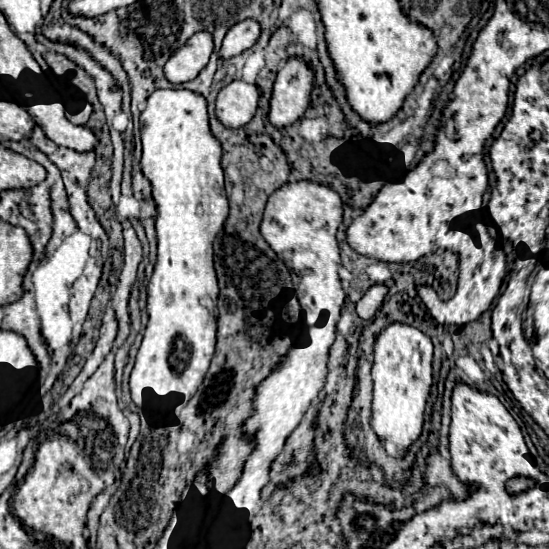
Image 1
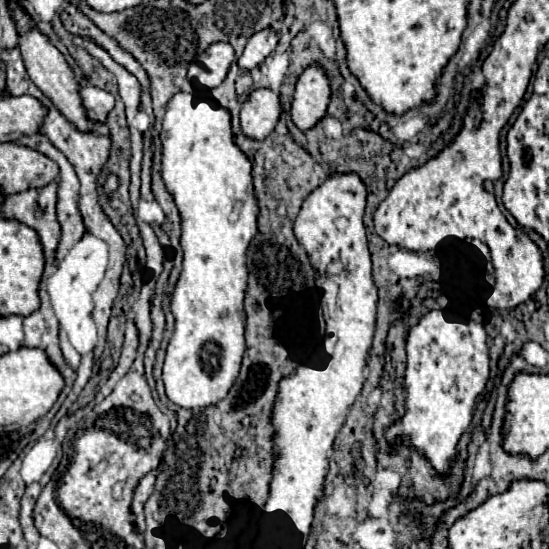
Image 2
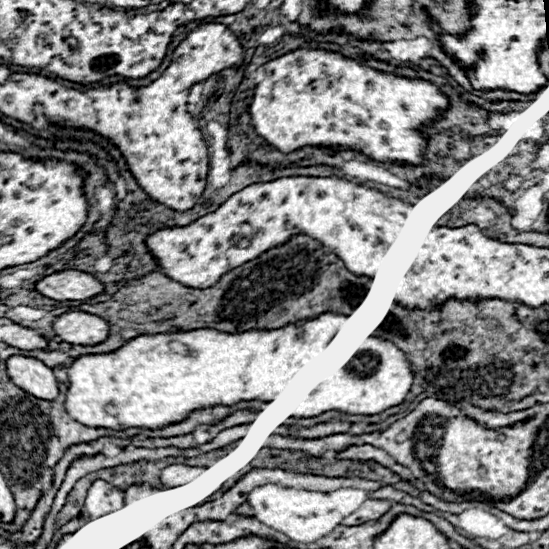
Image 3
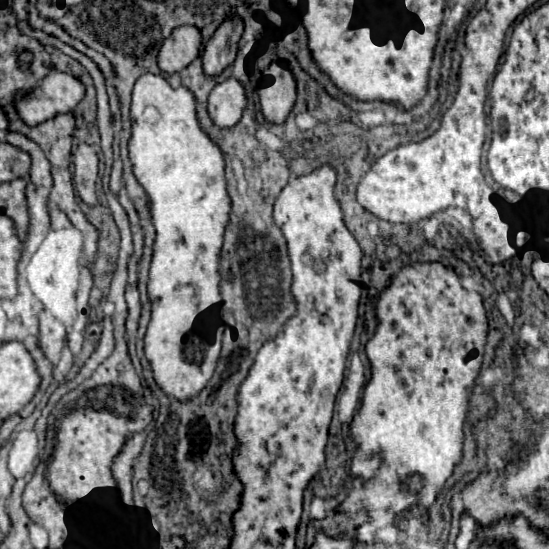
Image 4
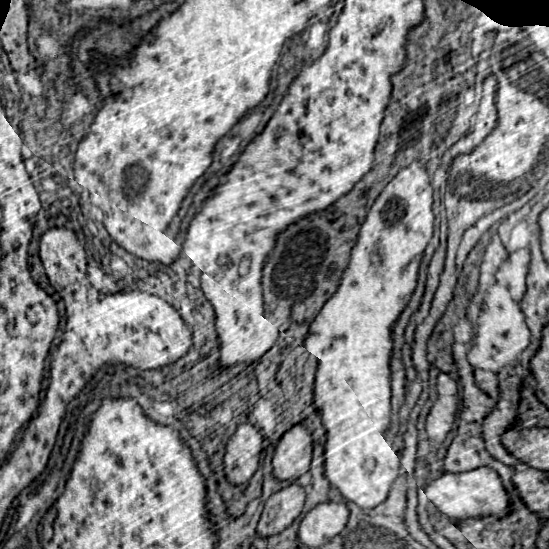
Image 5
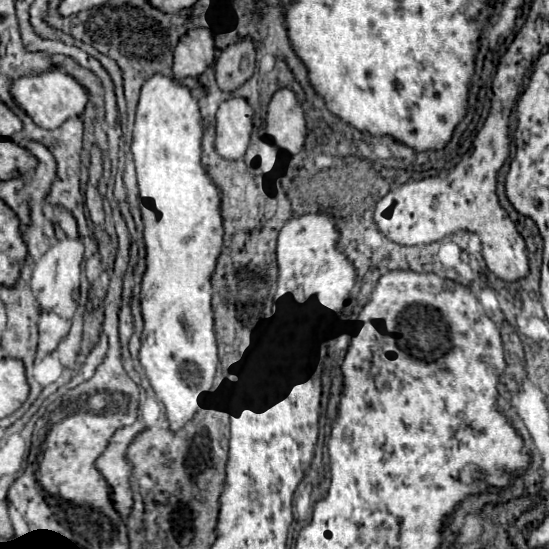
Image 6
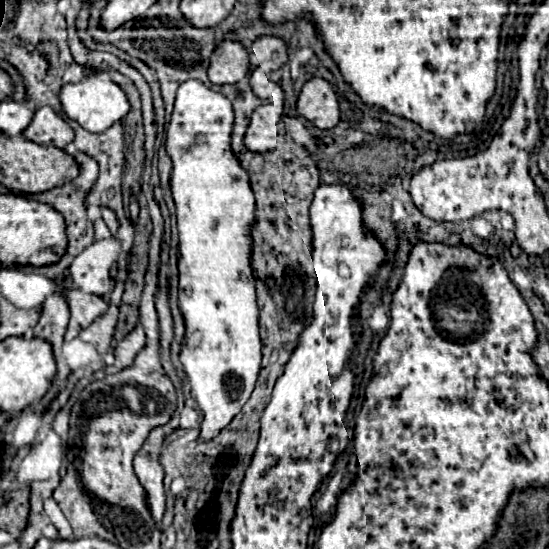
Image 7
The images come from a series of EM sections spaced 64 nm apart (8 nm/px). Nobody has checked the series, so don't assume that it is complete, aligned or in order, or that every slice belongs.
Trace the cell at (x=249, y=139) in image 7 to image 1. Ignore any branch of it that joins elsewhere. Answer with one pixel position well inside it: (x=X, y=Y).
(x=236, y=105)

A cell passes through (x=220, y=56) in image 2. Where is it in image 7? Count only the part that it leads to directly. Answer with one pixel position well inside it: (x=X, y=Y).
(x=229, y=64)

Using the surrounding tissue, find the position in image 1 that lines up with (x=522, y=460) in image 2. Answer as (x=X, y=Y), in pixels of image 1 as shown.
(x=482, y=480)

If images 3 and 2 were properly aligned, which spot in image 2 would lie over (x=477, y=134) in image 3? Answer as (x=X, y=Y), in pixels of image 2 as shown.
(x=410, y=522)

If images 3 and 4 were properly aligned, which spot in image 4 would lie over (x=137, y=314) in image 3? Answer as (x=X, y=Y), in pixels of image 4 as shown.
(x=249, y=148)

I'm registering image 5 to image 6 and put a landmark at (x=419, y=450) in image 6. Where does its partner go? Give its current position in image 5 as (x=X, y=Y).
(x=180, y=72)

